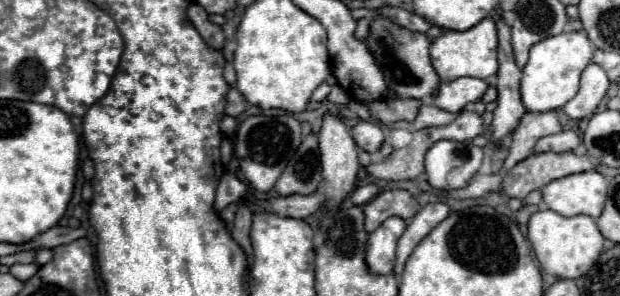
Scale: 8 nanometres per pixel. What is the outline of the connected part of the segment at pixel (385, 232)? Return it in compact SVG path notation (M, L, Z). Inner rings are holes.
M387 218L367 242L367 266L373 274L391 274L395 266L397 240L405 232L403 218Z

